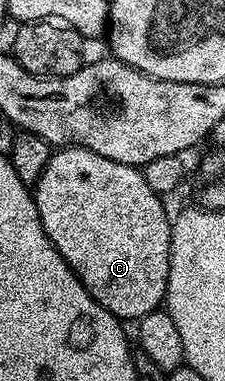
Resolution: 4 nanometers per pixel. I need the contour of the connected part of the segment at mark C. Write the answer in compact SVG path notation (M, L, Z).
M66 146L49 153L48 163L44 165L40 173L40 179L34 184L34 197L45 236L51 240L54 248L58 248L58 252L64 257L66 264L70 264L70 268L76 273L78 280L86 288L86 292L90 292L94 301L102 304L102 308L106 308L115 318L121 320L127 320L127 318L139 320L145 318L150 312L161 309L168 293L172 224L170 214L164 211L165 199L156 194L154 188L150 188L150 184L146 184L143 169L118 164L114 160L106 160L106 156L98 156L98 152L90 152L81 146Z

